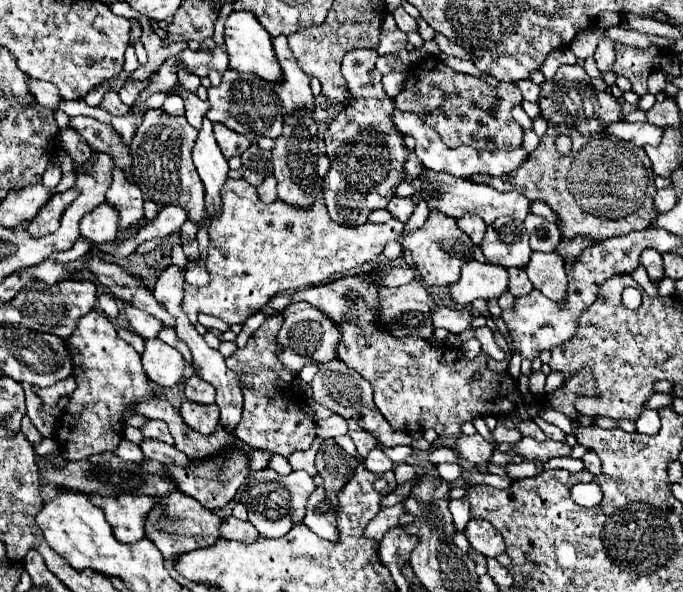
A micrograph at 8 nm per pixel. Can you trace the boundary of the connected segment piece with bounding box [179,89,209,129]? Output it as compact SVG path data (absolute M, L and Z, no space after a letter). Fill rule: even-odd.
M181 89L179 97L185 101L185 117L187 117L187 121L195 129L201 129L201 121L205 117L205 113L209 111L209 103L203 103L195 93L189 93L185 89Z

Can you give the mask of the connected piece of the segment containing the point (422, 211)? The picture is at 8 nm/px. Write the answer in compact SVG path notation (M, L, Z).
M427 197L419 199L419 205L417 205L417 209L415 209L413 217L405 223L405 233L407 233L409 229L415 229L417 225L423 225L423 221L427 219L427 215L429 215L429 213L431 213L431 209L427 207Z

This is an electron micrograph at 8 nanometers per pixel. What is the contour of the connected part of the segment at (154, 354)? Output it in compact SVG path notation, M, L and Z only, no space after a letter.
M161 339L145 341L145 353L141 355L141 365L145 369L147 379L161 387L177 385L185 369L183 355L175 347L163 343Z

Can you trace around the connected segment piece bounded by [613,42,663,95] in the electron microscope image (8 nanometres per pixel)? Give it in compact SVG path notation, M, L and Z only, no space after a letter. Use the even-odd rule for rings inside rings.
M619 42L614 43L615 53L617 53L617 61L613 65L613 73L615 75L623 75L631 81L633 91L637 95L645 95L647 93L647 77L651 73L651 61L657 55L663 55L661 49L637 49L629 45L623 45Z

